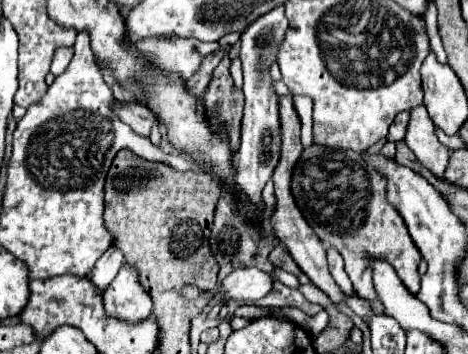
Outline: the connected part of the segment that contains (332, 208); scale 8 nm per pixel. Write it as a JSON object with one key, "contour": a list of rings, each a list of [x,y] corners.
{"contour":[[[317,144],[305,148],[303,154],[301,154],[301,160],[297,162],[297,166],[293,170],[293,196],[295,196],[295,202],[297,202],[299,210],[303,212],[305,220],[315,230],[315,234],[319,236],[323,246],[335,248],[335,250],[341,252],[341,256],[345,260],[345,272],[351,278],[357,294],[361,298],[369,300],[369,304],[371,304],[371,308],[377,316],[383,314],[383,306],[377,300],[377,294],[375,294],[375,288],[373,288],[371,260],[389,262],[395,268],[401,282],[405,284],[405,288],[411,294],[419,292],[417,266],[421,262],[421,254],[417,252],[417,246],[413,244],[413,240],[411,240],[411,236],[405,228],[403,218],[387,202],[387,180],[385,180],[385,176],[381,176],[373,166],[369,166],[359,152],[341,150],[341,148],[321,148]]]}

